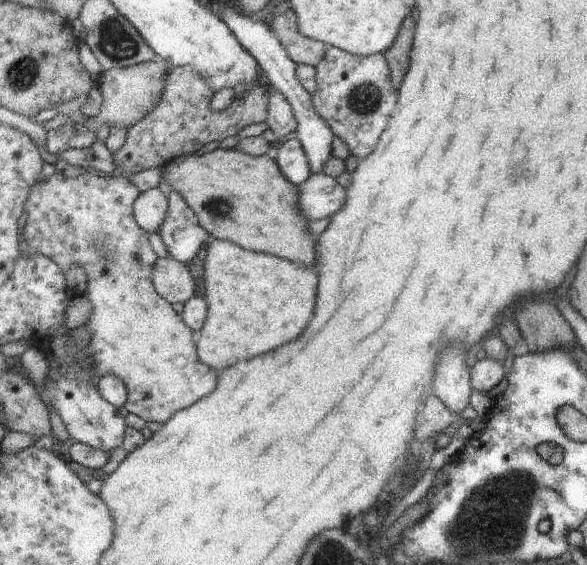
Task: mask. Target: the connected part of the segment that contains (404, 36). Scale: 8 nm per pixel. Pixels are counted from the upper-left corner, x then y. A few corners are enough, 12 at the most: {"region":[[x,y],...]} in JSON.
{"region":[[407,18],[399,42],[384,52],[391,84],[401,88],[409,70],[415,22]]}

